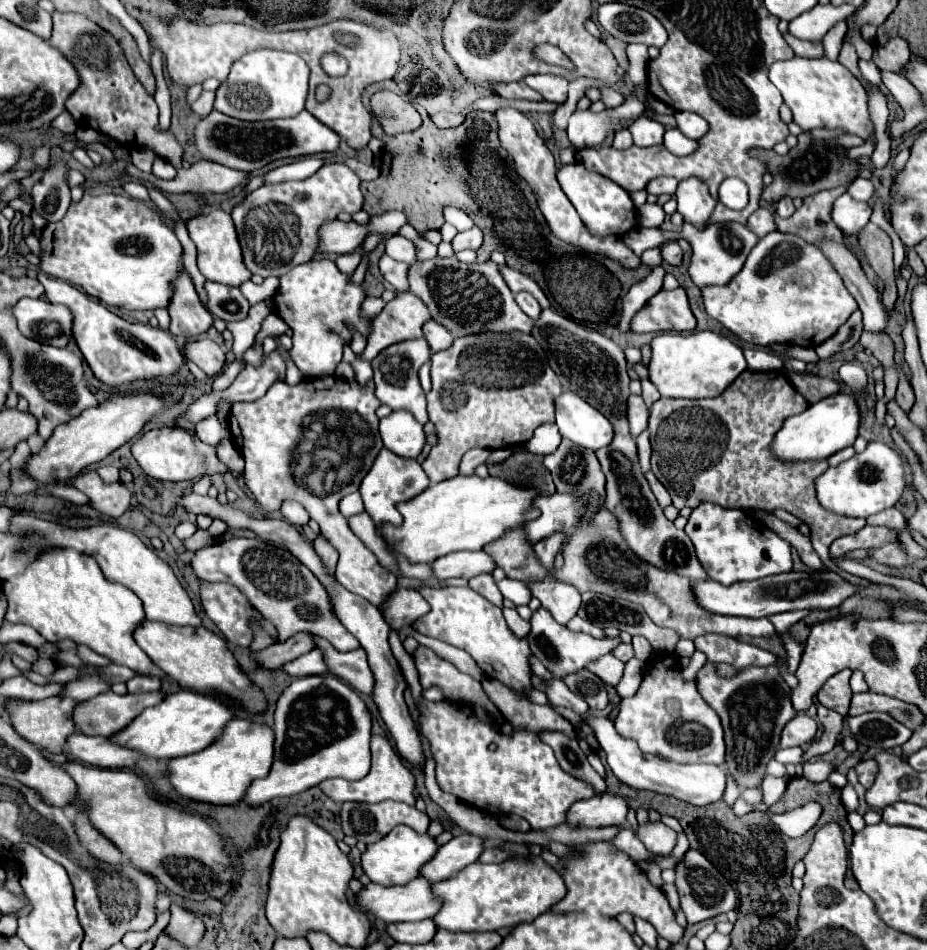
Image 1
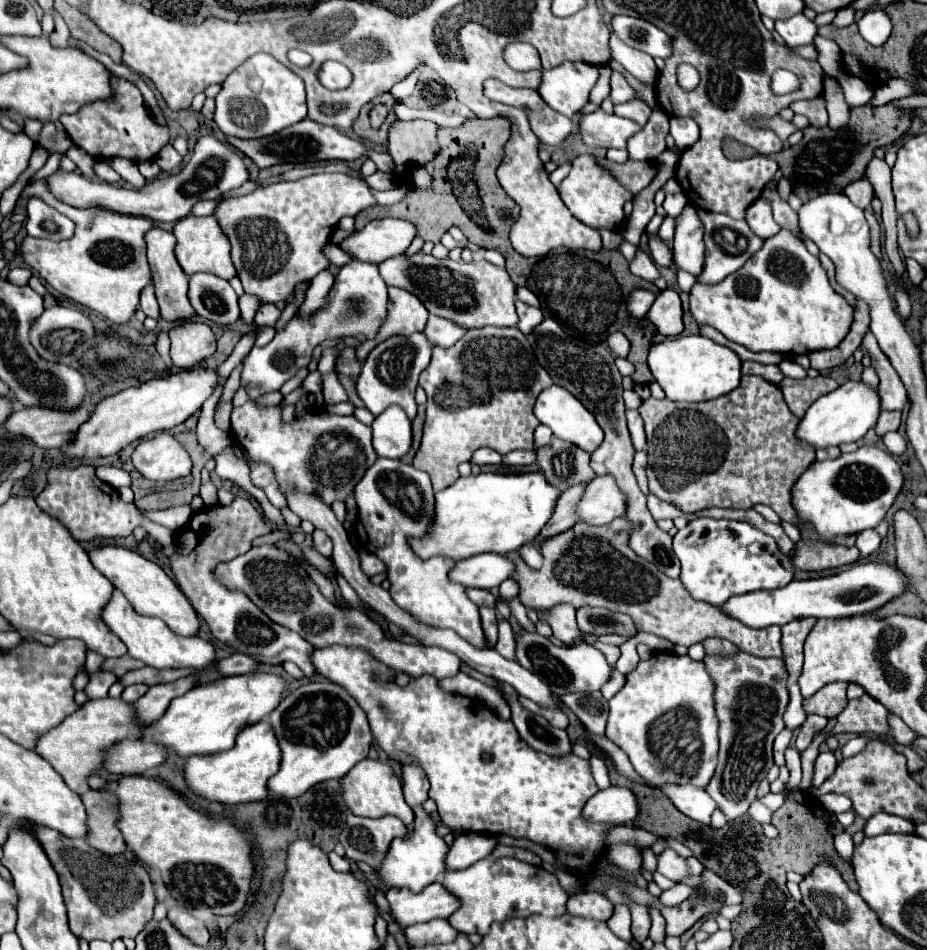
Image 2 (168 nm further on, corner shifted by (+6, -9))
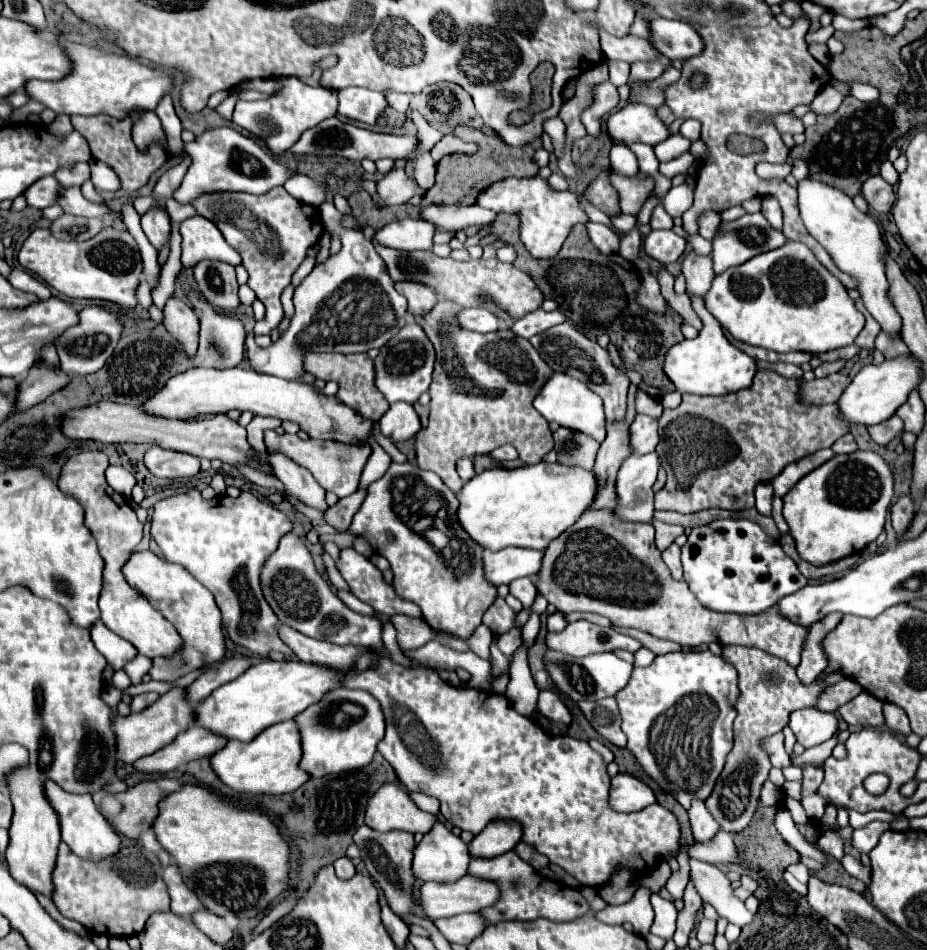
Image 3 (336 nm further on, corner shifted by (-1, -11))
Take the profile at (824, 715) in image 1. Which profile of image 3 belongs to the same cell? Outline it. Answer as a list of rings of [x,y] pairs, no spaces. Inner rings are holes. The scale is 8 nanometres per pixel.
[[[798,709],[790,715],[790,729],[800,745],[806,749],[828,741],[838,731],[834,713],[822,713],[818,709]]]

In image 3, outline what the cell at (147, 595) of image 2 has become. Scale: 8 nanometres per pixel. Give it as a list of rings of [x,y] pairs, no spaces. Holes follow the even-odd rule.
[[[136,551],[130,555],[130,559],[124,563],[122,573],[126,581],[140,591],[150,605],[160,611],[180,633],[184,639],[184,651],[176,653],[172,659],[153,659],[150,677],[156,681],[176,681],[182,675],[206,665],[216,663],[224,657],[224,633],[220,625],[220,611],[212,597],[212,593],[198,583],[184,567],[172,565],[160,557],[156,557],[152,551]]]

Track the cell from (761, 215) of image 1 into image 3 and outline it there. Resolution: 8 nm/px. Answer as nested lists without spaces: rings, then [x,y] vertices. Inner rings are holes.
[[[762,197],[762,215],[772,227],[776,227],[776,231],[782,229],[782,209],[774,197]]]

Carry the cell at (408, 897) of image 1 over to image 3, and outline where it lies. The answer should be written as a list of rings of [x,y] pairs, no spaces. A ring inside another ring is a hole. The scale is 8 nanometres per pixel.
[[[464,875],[456,883],[424,883],[420,887],[420,907],[432,921],[460,913],[478,913],[496,899],[498,887],[472,875]]]

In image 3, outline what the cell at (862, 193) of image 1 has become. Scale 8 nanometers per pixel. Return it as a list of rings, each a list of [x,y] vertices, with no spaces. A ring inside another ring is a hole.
[[[880,175],[870,177],[862,185],[862,195],[868,201],[870,209],[874,209],[876,213],[888,213],[894,205],[894,199],[896,199],[892,185],[888,185]]]

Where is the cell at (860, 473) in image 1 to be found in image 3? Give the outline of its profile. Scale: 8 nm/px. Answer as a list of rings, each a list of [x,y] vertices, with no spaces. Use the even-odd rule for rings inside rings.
[[[854,451],[848,455],[834,455],[830,461],[804,475],[792,491],[784,495],[784,519],[790,535],[796,539],[798,553],[814,565],[824,565],[852,553],[860,553],[870,541],[878,539],[884,529],[886,515],[894,499],[894,473],[890,465],[876,451]]]

